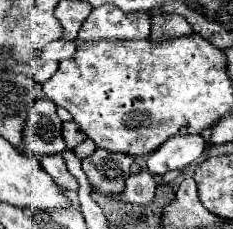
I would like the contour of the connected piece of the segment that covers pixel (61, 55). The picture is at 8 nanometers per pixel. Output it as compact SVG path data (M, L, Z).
M56 40L56 42L50 42L48 46L44 46L40 50L40 58L42 60L54 60L54 62L62 62L66 58L72 58L76 50L76 44L74 42L66 42L66 40Z

